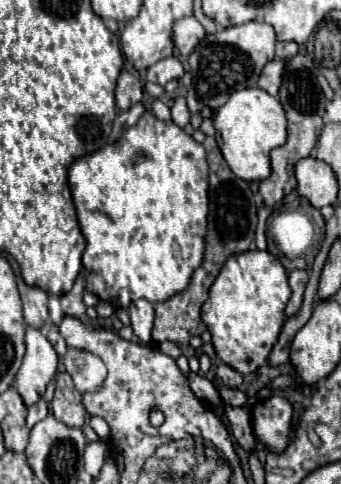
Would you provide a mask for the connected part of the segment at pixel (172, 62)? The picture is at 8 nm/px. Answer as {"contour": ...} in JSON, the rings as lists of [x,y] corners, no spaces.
{"contour":[[[170,56],[170,58],[164,58],[164,60],[156,62],[156,64],[152,64],[152,66],[148,68],[146,80],[164,86],[164,84],[166,84],[168,80],[172,80],[172,78],[182,78],[182,74],[184,74],[182,64],[180,64],[174,56]]]}

